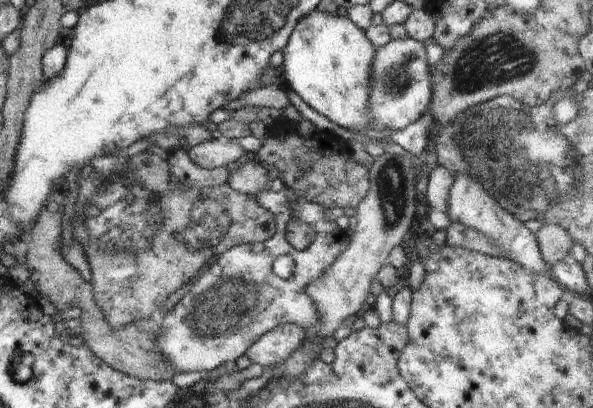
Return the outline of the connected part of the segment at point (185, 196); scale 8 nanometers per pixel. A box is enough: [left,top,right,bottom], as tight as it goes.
[72,151,276,330]

